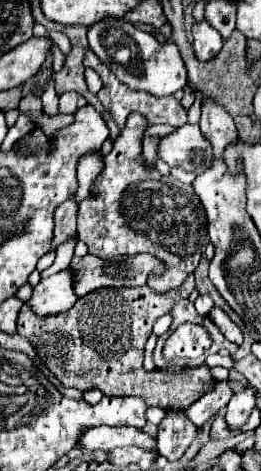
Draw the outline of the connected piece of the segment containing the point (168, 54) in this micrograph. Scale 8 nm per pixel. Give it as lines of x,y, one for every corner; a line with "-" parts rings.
100,20
100,24
90,26
88,42
94,54
116,74
116,78
130,90
142,90
152,96
168,96
186,86
186,66
172,38
164,44
156,40
154,34
134,28
128,20

